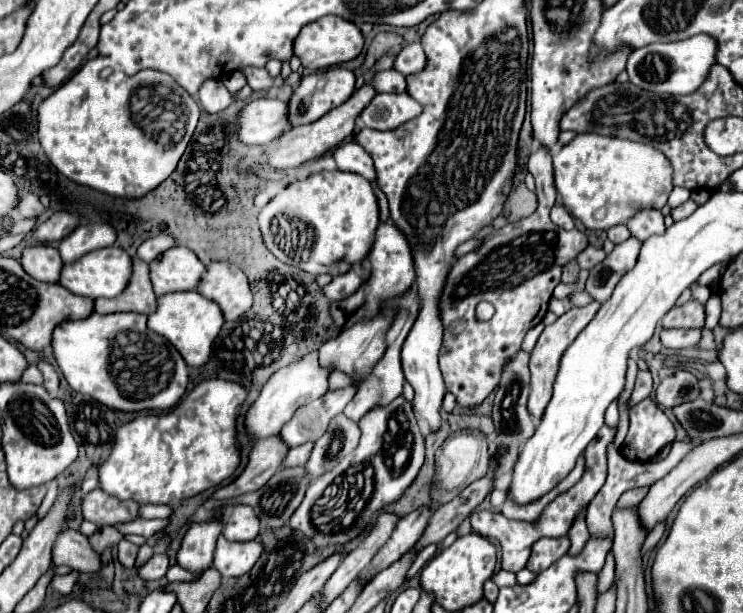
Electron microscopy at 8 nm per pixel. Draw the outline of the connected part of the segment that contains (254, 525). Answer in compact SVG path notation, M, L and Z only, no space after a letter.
M233 506L225 518L223 536L227 540L255 540L259 534L259 520L249 506Z

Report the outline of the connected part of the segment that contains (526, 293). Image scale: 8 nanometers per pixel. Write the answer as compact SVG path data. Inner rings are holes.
M539 146L537 152L529 156L527 168L537 186L537 212L517 224L507 224L491 232L479 248L459 258L449 270L439 298L439 316L443 322L439 364L447 392L451 392L457 398L457 404L465 410L481 406L481 402L493 392L499 384L505 358L513 356L521 348L527 330L543 320L553 288L561 280L561 268L589 246L583 232L577 228L567 232L555 226L549 218L549 210L557 196L551 154ZM483 300L491 302L495 308L493 318L487 322L475 318L475 308Z

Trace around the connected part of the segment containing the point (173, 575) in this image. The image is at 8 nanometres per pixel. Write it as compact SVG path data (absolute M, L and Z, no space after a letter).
M175 564L175 566L171 566L169 568L169 572L167 572L167 576L165 576L169 582L191 582L191 580L197 580L199 578L199 574L195 574L195 572L189 572L187 568L183 568L183 566L179 566L179 564Z

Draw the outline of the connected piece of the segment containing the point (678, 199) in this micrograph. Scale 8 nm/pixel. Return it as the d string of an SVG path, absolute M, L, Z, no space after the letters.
M673 188L673 192L671 192L671 196L669 196L669 206L671 208L677 208L679 204L683 204L685 200L689 200L689 190L685 190L685 188Z

